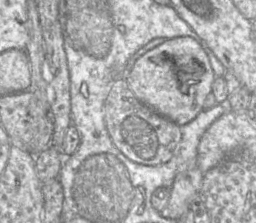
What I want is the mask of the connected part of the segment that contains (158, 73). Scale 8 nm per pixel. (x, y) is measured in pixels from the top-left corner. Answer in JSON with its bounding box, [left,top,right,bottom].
[124,37,216,126]

